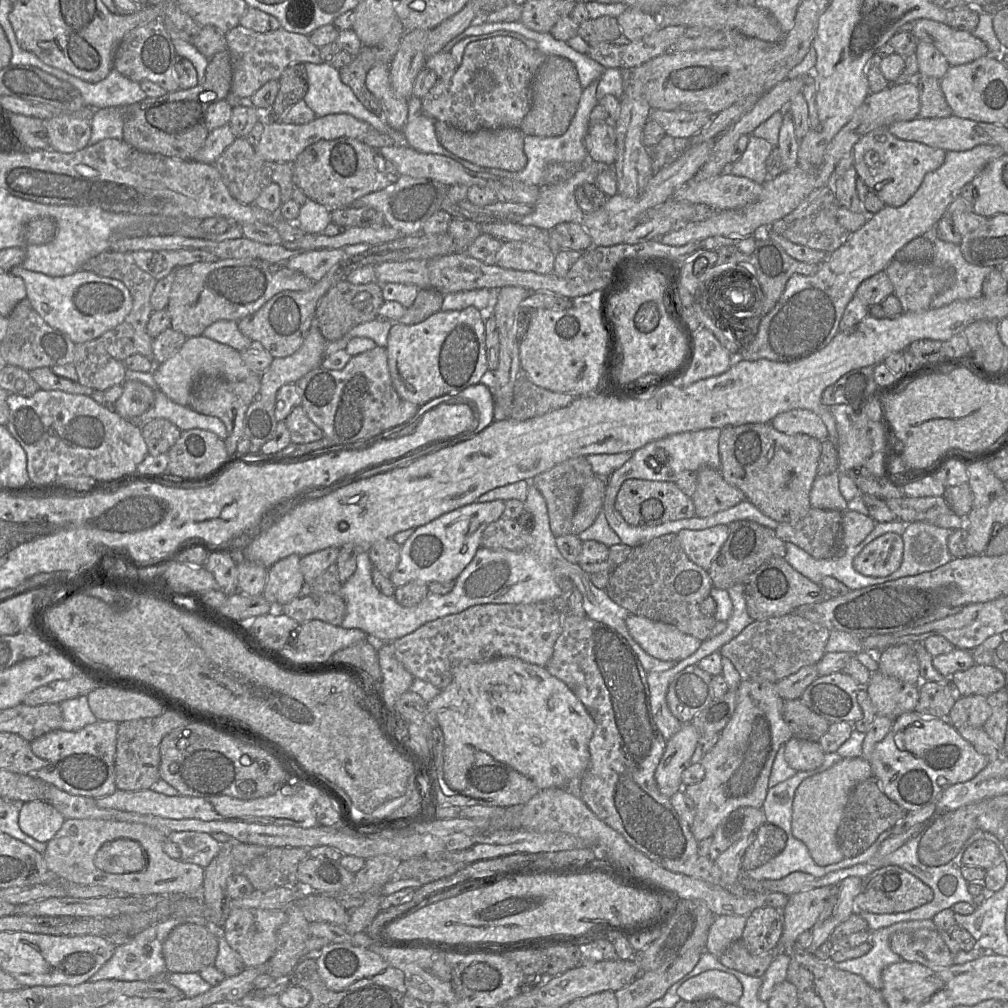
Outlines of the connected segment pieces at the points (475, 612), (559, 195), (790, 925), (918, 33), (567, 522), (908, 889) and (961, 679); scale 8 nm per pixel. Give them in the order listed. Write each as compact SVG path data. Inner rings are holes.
M550 602L525 604L478 604L464 611L427 622L410 634L392 642L395 657L414 678L432 683L439 689L453 678L453 667L460 662L487 662L496 658L516 657L546 667L556 640L562 632L563 615Z
M587 161L569 179L551 186L542 186L540 196L533 205L533 211L519 222L525 226L535 226L550 230L562 222L579 222L583 211L578 206L575 190L584 183L595 184L601 171L609 167L605 163Z
M836 885L822 886L788 896L782 910L783 932L774 954L784 953L796 943L798 936L811 930L831 896L836 894Z
M918 19L909 27L918 41L934 45L950 66L970 63L990 54L987 45L971 32L961 31L931 19Z
M579 456L567 459L555 465L551 469L538 474L532 478L532 480L526 480L531 481L531 484L533 484L544 497L547 504L550 528L555 537L572 533L572 520L580 499L581 492L584 486L593 478L593 476L594 473L586 458L584 456Z
M888 865L862 879L860 892L855 897L855 908L874 914L895 914L918 908L933 898L932 889L919 878L899 866Z
M976 663L965 671L955 672L950 680L958 696L988 696L1005 688L1006 684L1005 676L998 668Z

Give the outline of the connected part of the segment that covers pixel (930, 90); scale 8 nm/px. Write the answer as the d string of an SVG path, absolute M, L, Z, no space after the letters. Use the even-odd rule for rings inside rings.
M917 75L914 80L919 88L920 110L918 117L943 118L952 115L952 109L941 89L940 80L922 75Z

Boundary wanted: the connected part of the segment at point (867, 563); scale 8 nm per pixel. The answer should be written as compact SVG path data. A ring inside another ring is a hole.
M893 532L885 533L869 543L854 558L853 567L865 576L888 576L901 566L903 549L901 535Z

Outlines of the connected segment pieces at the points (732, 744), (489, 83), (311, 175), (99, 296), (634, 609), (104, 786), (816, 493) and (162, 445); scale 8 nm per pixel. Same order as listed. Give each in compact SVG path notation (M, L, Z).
M742 680L737 687L736 694L736 707L732 718L720 732L718 742L703 755L699 762L705 770L704 778L696 784L682 787L696 807L690 830L698 842L713 836L718 825L736 809L745 806L762 808L769 789L768 781L777 752L793 736L782 716L784 700L777 693L776 683Z
M496 36L468 44L461 64L451 76L438 78L436 84L421 98L424 115L434 121L443 121L464 132L501 127L519 127L530 111L534 77L547 56L538 49L529 49L520 40L510 36Z
M339 138L318 141L291 164L293 182L305 196L329 209L350 207L357 199L383 190L400 177L391 161L361 139Z
M15 266L10 271L23 279L34 310L51 327L67 334L74 344L99 338L121 324L132 309L132 297L120 281L79 270L71 275L51 277Z
M666 534L634 547L628 558L619 566L614 567L605 590L615 603L627 609L631 614L673 625L681 632L703 642L709 638L717 622L713 615L704 615L700 611L700 605L710 596L712 587L707 571L687 557L677 534Z
M97 721L78 731L51 731L30 743L32 752L49 762L34 775L71 794L100 798L116 791L114 763L118 722Z
M835 471L829 475L817 476L810 491L811 507L845 512L847 501L839 491L839 478L841 472Z
M153 419L141 426L141 433L148 454L157 456L167 453L181 435L181 430L167 419Z

